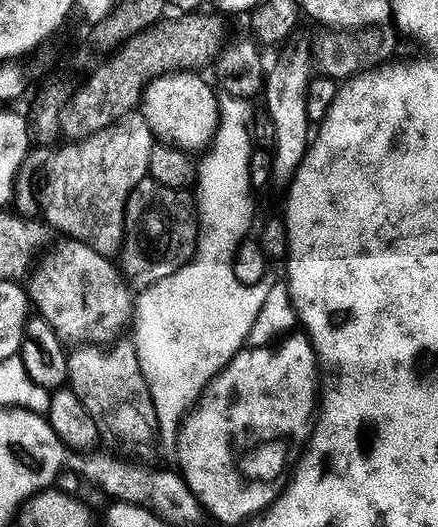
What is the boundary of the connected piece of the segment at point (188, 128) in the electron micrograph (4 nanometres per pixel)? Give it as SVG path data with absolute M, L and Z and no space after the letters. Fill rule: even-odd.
M196 71L166 72L150 81L142 112L157 142L189 151L207 150L220 131L220 97Z

